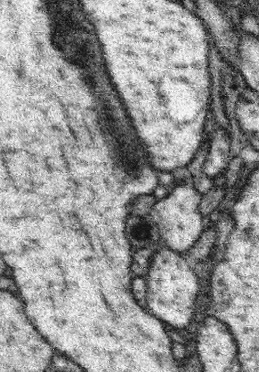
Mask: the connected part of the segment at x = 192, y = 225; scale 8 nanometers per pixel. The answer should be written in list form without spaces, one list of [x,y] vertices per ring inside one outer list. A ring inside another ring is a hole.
[[[177,177],[168,194],[153,204],[150,215],[158,228],[160,239],[163,239],[167,248],[173,249],[174,252],[184,253],[191,249],[202,236],[204,217],[200,212],[201,200],[203,200],[203,196],[197,191],[193,183],[188,183]]]

